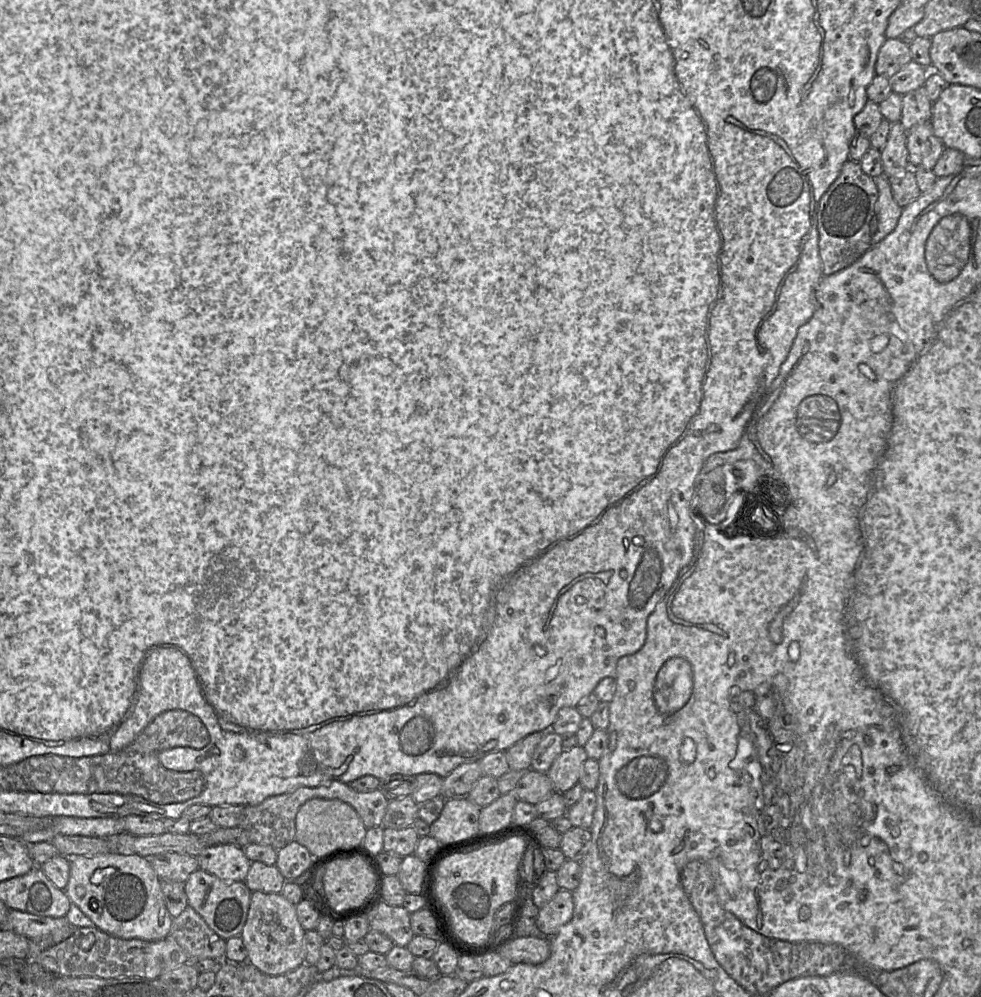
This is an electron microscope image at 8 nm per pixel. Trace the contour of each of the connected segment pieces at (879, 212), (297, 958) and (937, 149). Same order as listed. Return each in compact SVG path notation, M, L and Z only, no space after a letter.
M882 174L873 179L878 188L878 199L875 204L877 230L872 235L871 246L882 241L895 229L903 210L893 198L887 177Z
M251 893L248 915L240 935L247 950L247 962L269 976L295 970L305 963L305 930L300 925L296 905L281 893Z
M930 122L919 123L907 131L909 168L932 170L944 148Z

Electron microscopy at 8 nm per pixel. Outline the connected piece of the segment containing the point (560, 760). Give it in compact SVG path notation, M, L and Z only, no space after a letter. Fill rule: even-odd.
M575 746L562 751L547 772L554 792L565 793L579 783L581 770L587 759L584 747Z

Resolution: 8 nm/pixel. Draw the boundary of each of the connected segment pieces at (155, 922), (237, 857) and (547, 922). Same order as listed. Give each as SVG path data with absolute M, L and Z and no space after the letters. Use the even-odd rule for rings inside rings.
M117 853L73 856L64 892L103 932L122 939L158 941L171 933L173 918L164 900L160 879L150 860L140 855Z
M233 844L206 847L196 858L201 870L227 881L245 881L251 863L243 848Z
M559 890L557 894L539 910L537 927L545 937L553 936L558 929L567 924L573 917L573 894Z

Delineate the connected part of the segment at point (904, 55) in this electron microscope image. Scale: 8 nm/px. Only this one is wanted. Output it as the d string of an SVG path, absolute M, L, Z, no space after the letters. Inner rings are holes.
M886 39L880 47L875 74L891 78L912 60L909 46L896 39Z

